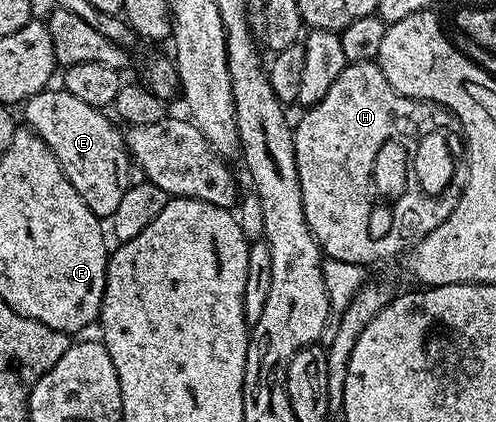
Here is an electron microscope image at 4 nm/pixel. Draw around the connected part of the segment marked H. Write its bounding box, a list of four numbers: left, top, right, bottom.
[294,61,409,266]

